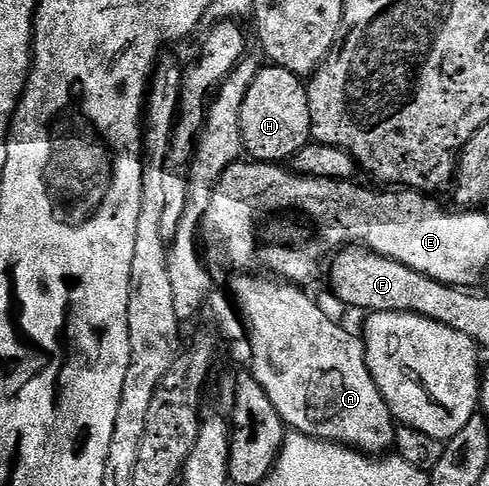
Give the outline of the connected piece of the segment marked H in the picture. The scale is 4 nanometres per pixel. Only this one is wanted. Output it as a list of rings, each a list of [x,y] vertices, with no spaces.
[[[277,67],[259,68],[242,104],[240,131],[247,158],[258,163],[286,163],[311,140],[307,86],[292,71]]]

